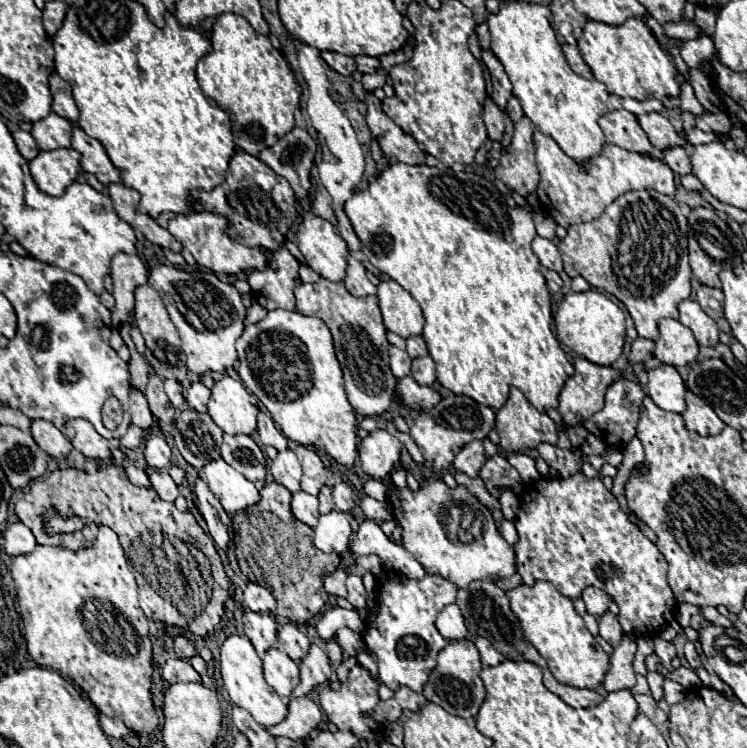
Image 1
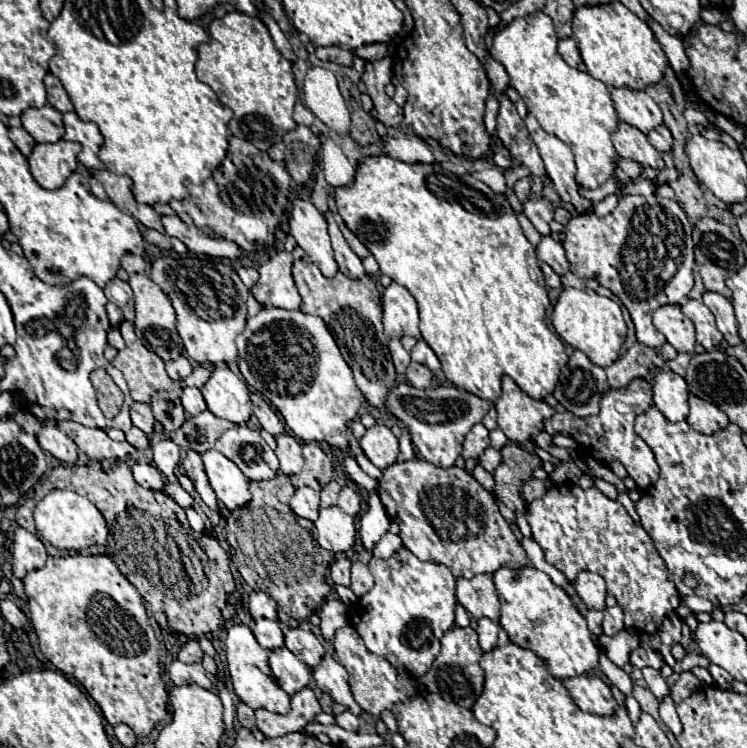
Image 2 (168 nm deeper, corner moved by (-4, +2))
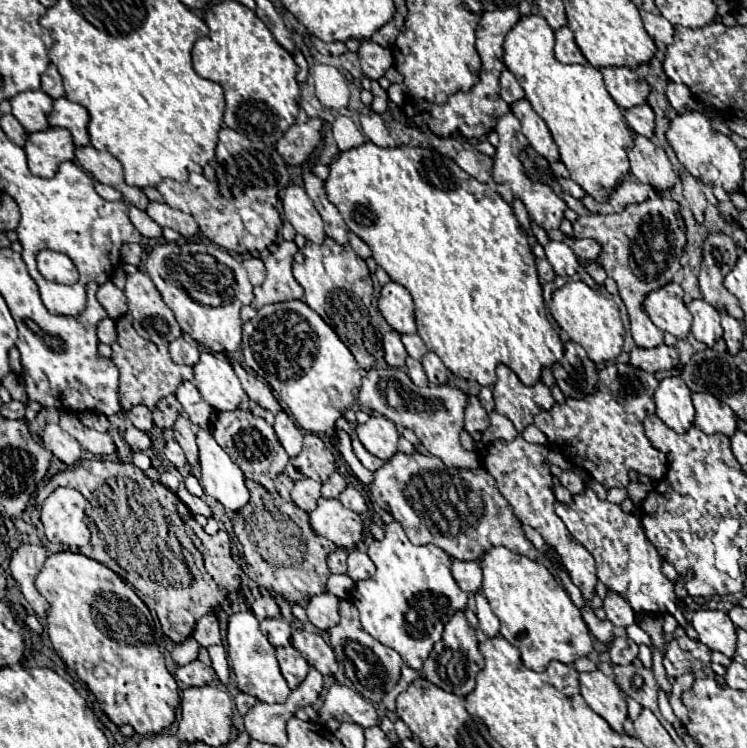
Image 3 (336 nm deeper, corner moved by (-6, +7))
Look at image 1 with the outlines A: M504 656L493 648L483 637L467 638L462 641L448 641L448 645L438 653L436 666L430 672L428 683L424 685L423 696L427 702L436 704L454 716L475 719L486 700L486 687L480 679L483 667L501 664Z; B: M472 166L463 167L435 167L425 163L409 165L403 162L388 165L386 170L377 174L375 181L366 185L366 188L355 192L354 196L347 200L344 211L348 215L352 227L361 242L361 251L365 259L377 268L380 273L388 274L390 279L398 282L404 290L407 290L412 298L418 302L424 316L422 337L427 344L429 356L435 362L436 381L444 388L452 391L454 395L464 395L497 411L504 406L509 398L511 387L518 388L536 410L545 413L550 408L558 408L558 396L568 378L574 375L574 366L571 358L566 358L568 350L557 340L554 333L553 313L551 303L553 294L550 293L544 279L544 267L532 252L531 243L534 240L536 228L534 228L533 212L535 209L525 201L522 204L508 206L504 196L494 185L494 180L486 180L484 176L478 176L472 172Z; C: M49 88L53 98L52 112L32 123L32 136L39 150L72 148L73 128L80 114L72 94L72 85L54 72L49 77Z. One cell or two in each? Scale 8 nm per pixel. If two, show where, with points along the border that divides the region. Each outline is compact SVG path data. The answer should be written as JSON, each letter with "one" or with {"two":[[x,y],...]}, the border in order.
{"A":{"two":[[473,639],[478,653],[482,667]]},"B":"one","C":{"two":[[52,112],[65,117],[75,126]]}}

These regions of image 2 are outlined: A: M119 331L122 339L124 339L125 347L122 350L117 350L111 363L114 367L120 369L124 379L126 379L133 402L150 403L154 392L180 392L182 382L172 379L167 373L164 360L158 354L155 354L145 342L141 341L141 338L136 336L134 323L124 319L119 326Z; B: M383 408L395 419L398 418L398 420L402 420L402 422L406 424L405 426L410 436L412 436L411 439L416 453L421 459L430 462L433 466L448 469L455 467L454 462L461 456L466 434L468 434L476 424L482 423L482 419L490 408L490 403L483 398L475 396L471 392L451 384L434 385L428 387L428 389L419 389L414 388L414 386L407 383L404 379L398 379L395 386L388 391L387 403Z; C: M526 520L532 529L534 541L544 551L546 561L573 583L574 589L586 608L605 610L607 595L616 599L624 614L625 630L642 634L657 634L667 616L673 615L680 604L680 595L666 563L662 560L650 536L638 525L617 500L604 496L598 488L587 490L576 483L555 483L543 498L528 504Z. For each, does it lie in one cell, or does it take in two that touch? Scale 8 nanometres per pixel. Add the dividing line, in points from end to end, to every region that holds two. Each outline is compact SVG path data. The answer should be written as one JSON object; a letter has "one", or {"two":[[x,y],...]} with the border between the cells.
{"A":"one","B":"one","C":{"two":[[573,583],[575,576],[582,569],[588,569],[604,580],[607,594]]}}

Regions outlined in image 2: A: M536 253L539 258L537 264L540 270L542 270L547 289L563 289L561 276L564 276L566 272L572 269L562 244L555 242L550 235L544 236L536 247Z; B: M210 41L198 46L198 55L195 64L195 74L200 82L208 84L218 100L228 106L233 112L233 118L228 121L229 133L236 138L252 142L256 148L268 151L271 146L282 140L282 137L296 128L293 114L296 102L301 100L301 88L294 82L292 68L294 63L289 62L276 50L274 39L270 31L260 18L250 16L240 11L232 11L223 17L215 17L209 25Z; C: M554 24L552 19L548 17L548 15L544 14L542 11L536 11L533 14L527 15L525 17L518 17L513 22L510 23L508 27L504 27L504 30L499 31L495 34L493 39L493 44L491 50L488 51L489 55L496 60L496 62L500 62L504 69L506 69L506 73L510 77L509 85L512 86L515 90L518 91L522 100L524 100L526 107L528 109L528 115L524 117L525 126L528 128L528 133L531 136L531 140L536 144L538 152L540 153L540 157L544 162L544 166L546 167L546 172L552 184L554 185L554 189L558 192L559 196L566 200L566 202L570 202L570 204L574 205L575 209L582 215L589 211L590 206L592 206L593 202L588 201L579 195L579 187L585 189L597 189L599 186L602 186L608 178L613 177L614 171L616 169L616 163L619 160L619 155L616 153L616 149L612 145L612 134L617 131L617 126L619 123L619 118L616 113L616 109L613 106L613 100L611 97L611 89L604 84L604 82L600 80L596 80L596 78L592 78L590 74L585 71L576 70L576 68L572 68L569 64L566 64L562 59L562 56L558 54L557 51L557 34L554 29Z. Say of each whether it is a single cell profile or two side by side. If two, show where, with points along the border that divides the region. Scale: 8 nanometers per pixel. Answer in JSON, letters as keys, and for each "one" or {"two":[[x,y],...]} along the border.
{"A":{"two":[[539,261],[545,261],[560,276]]},"B":"one","C":{"two":[[528,113],[546,131],[558,137],[569,148],[574,157],[575,182],[579,186]]}}

